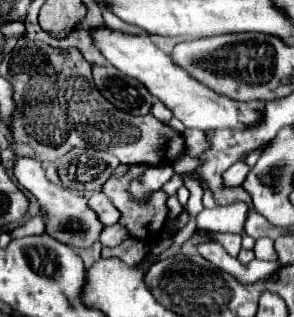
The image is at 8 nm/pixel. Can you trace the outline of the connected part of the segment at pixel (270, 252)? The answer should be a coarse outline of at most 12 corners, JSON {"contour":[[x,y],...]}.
{"contour":[[267,237],[256,240],[255,258],[275,261],[274,241]]}

